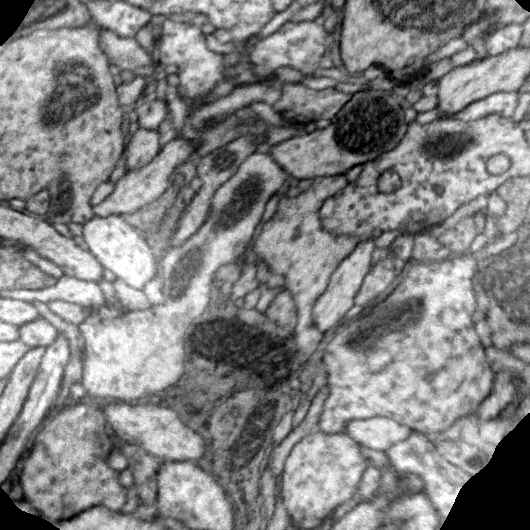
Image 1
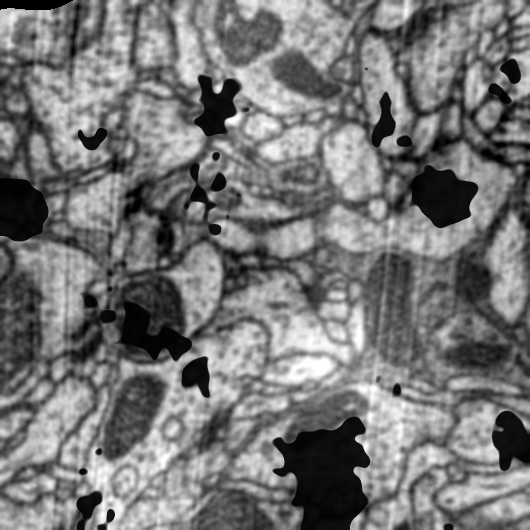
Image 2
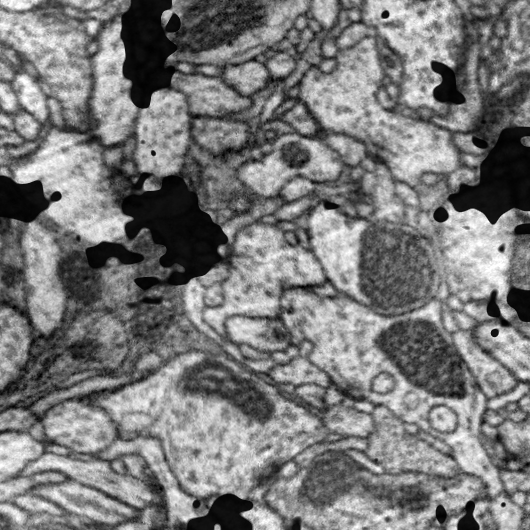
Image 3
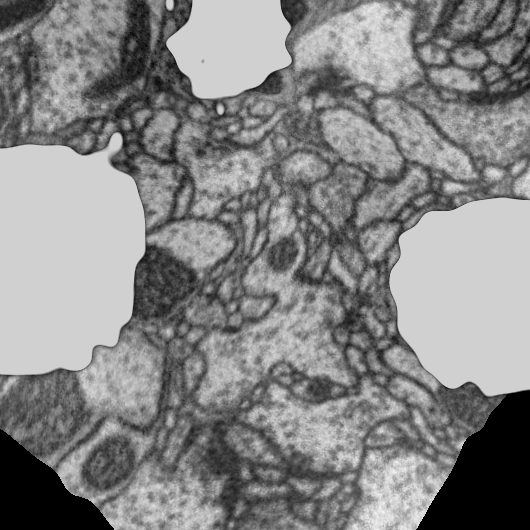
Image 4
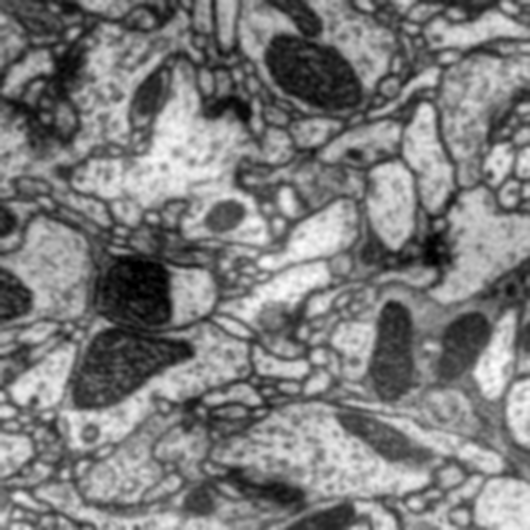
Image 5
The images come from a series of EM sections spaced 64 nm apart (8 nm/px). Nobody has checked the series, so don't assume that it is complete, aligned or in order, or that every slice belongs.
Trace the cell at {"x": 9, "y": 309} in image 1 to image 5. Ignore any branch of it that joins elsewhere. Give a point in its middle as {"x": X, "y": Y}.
{"x": 500, "y": 164}

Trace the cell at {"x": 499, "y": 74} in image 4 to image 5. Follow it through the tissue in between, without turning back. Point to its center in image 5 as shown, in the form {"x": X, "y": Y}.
{"x": 524, "y": 134}

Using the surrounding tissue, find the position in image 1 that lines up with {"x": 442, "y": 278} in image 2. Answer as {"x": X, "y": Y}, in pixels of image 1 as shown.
{"x": 198, "y": 386}

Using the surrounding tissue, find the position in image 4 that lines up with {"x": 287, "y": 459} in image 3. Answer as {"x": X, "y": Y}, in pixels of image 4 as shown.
{"x": 30, "y": 85}

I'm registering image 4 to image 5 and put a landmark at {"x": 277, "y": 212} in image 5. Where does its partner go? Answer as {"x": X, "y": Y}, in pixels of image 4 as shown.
{"x": 302, "y": 215}

